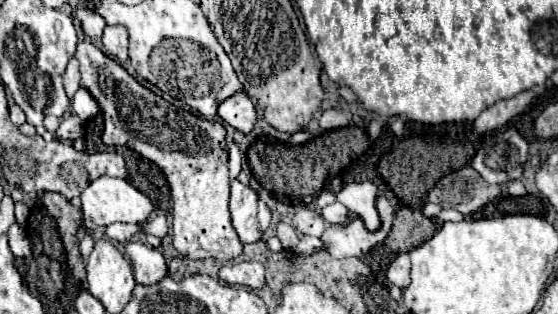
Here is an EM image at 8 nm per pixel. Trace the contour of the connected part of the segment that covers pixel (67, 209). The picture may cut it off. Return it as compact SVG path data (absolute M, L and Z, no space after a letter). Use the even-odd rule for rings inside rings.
M43 193L41 203L47 207L49 215L57 221L65 251L67 251L67 265L73 271L73 277L77 283L85 285L85 263L79 255L79 245L75 239L75 231L81 225L81 213L75 209L69 199L65 199L61 193Z

